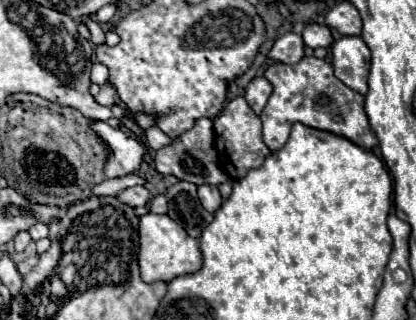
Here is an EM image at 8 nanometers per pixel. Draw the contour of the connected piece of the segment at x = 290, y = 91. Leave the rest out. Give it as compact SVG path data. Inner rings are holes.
M303 57L295 65L275 63L265 71L267 81L273 85L273 93L261 113L263 121L263 141L271 151L277 151L289 139L289 131L293 123L301 121L309 127L323 129L347 137L349 141L357 143L363 149L373 149L377 145L377 135L373 133L367 115L361 107L361 95L349 89L333 75L333 67L325 59L317 57ZM329 87L337 87L335 93Z

